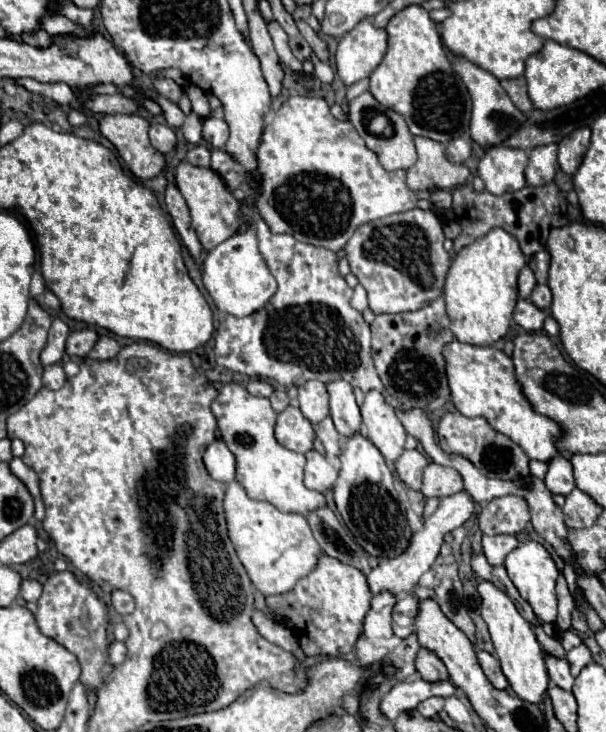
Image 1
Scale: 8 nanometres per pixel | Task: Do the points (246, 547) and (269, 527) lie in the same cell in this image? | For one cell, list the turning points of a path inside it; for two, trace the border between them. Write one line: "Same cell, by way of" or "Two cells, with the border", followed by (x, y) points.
Same cell, by way of (255, 539)

